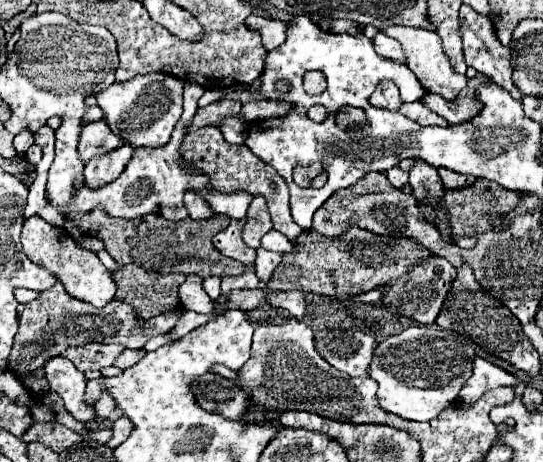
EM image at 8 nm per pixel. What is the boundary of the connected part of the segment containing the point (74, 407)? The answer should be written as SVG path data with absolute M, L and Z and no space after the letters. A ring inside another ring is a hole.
M55 356L49 358L43 366L45 378L53 392L57 392L63 402L65 410L79 422L89 422L95 418L95 410L85 404L85 374L79 372L67 358Z

